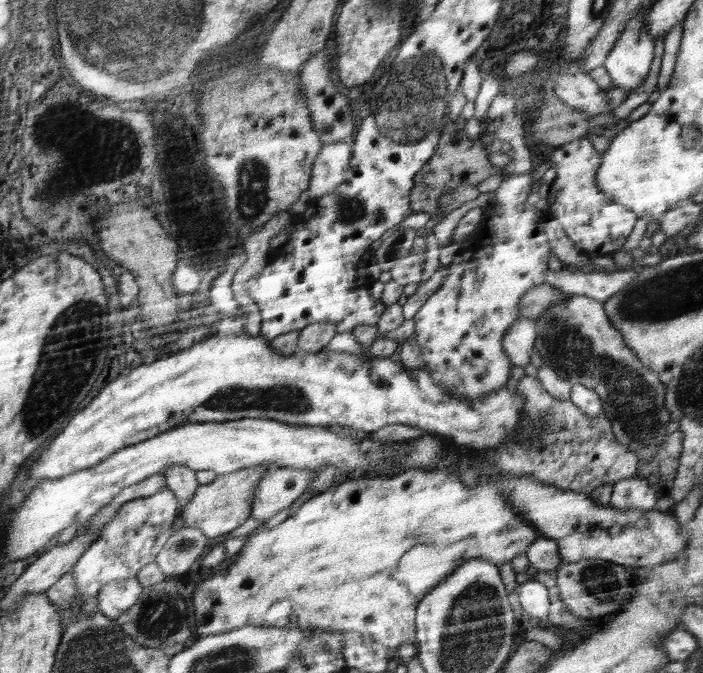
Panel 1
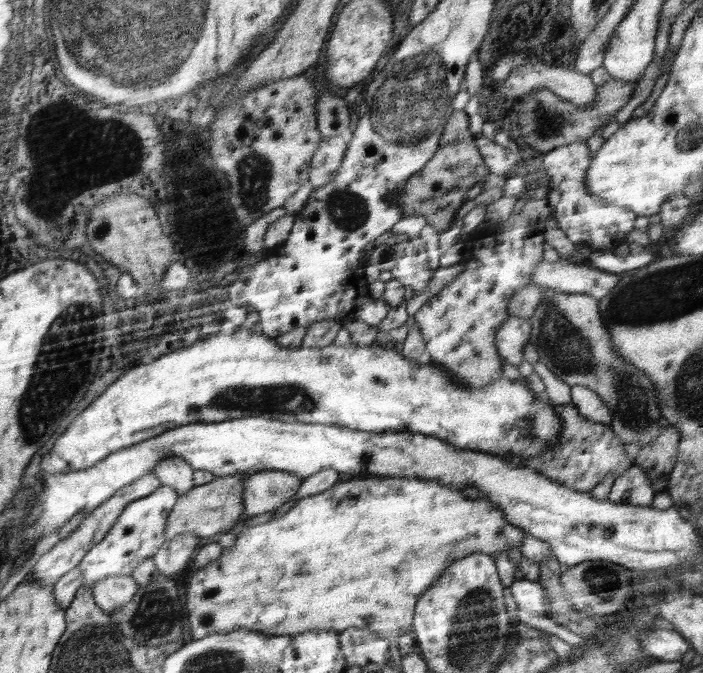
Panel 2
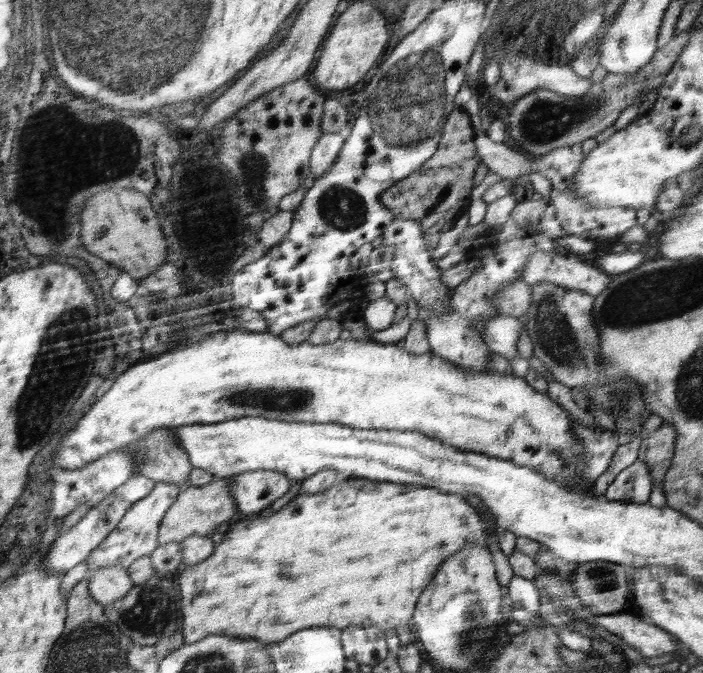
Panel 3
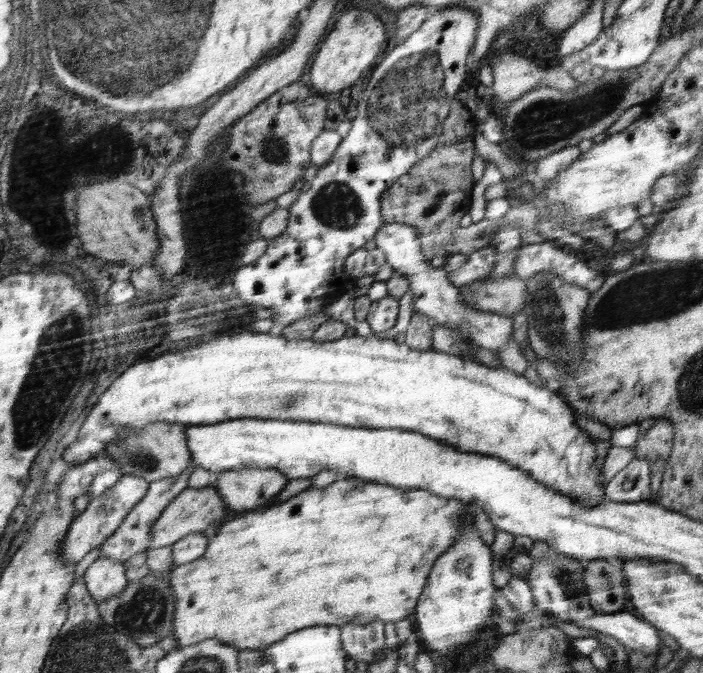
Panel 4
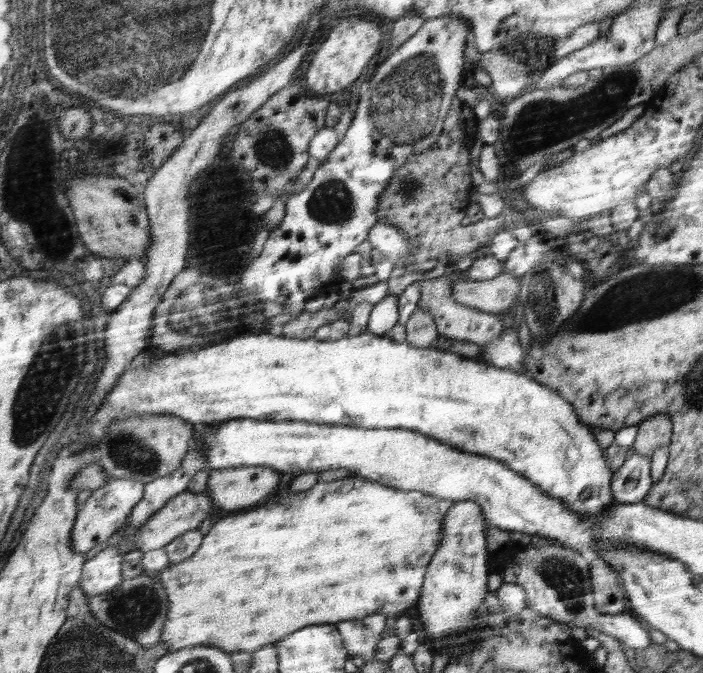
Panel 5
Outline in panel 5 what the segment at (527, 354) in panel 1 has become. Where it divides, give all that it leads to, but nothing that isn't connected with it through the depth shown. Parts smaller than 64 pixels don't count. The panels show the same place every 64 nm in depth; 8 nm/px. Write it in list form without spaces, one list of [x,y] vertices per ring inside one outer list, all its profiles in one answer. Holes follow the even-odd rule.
[[[376,222],[367,239],[373,249],[390,258],[394,265],[400,262],[400,266],[408,266],[408,258],[410,258],[408,235],[398,227]],[[428,272],[421,273],[419,277],[419,280],[422,280],[422,285],[420,286],[420,299],[417,308],[422,308],[422,310],[426,310],[434,316],[434,324],[436,324],[439,334],[446,335],[454,340],[474,342],[474,344],[480,346],[498,340],[498,336],[505,330],[499,313],[485,313],[458,303],[452,297],[450,273],[431,278],[427,276]]]

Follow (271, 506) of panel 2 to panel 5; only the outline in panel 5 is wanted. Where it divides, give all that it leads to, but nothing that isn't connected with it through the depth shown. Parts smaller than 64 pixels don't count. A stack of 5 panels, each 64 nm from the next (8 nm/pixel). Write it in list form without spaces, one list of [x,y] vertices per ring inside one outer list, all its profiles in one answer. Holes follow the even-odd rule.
[[[238,466],[236,468],[210,469],[206,494],[211,496],[217,508],[222,510],[248,510],[267,503],[276,495],[281,473],[266,466]]]

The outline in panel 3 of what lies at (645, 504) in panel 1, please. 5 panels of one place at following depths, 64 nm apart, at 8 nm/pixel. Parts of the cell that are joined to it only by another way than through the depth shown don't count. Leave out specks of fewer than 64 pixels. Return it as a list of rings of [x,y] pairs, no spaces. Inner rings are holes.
[[[636,461],[616,475],[607,486],[604,497],[611,502],[644,504],[649,502],[652,487],[646,464]]]

